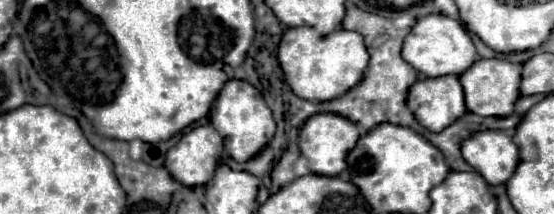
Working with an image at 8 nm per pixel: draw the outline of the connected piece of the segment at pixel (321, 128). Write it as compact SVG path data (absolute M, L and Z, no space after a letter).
M317 113L309 117L303 125L299 135L299 149L301 155L307 159L307 167L311 173L333 177L347 169L347 155L355 147L357 139L359 139L357 125L351 123L349 119L335 113Z

